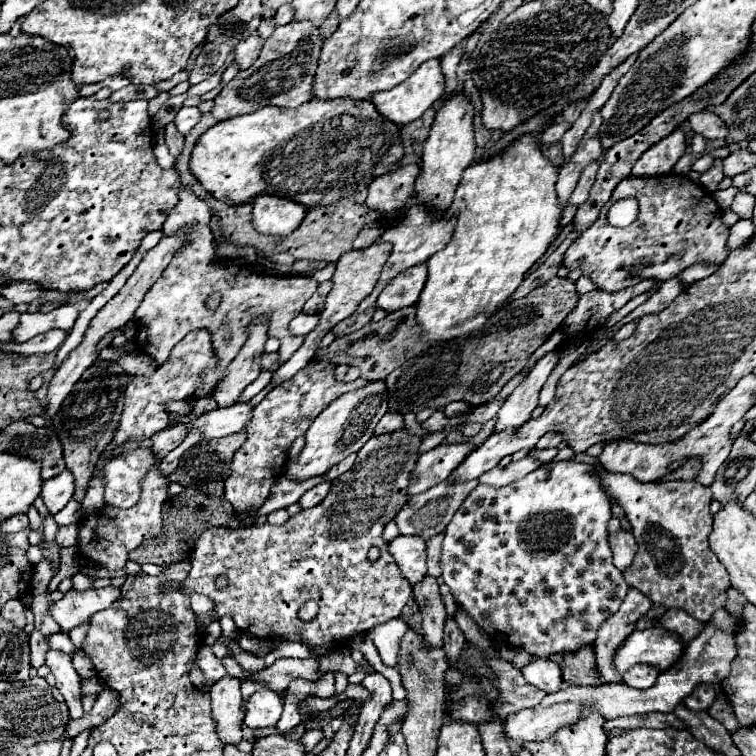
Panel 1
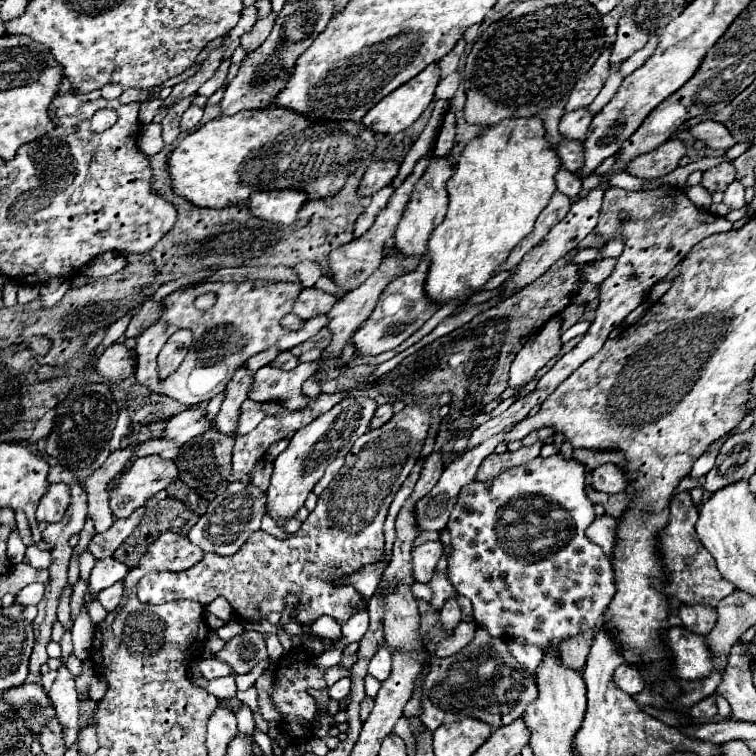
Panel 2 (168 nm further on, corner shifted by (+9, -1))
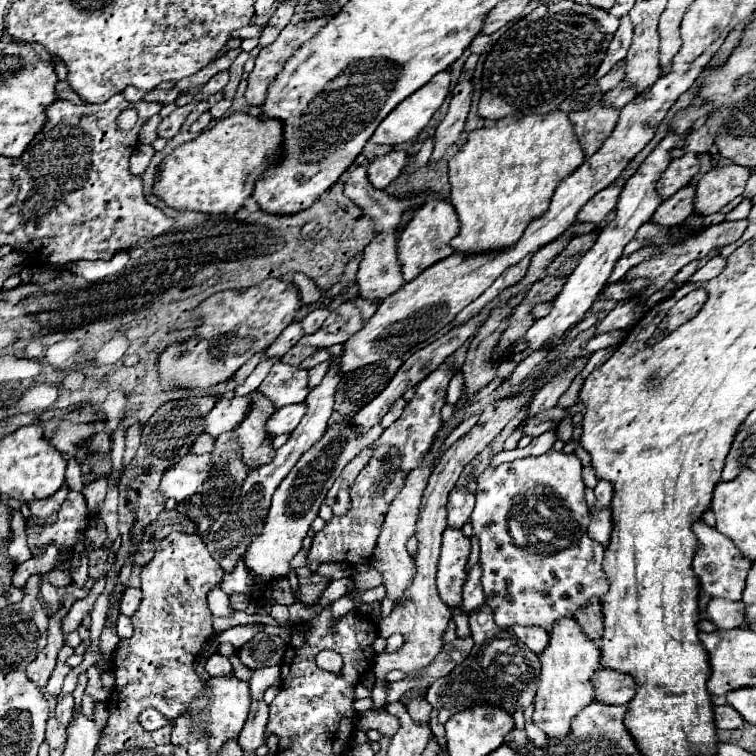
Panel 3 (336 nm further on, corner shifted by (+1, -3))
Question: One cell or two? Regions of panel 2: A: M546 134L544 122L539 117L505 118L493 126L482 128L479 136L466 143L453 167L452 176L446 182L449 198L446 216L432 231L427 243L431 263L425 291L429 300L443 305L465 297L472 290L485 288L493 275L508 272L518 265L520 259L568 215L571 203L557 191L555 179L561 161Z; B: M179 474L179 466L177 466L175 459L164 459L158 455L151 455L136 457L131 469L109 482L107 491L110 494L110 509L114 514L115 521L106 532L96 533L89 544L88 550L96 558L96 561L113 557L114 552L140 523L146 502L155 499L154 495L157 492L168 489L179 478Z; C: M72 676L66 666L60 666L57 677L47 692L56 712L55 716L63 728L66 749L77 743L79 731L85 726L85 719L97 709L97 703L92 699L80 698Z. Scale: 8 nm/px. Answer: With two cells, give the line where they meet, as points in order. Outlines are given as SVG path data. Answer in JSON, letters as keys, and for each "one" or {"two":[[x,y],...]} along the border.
{"A":{"two":[[557,191],[541,210],[531,230],[509,252],[502,263],[495,268],[495,273]]},"B":{"two":[[142,507],[138,507],[125,518],[115,519]]},"C":{"two":[[80,698],[78,700],[79,730]]}}

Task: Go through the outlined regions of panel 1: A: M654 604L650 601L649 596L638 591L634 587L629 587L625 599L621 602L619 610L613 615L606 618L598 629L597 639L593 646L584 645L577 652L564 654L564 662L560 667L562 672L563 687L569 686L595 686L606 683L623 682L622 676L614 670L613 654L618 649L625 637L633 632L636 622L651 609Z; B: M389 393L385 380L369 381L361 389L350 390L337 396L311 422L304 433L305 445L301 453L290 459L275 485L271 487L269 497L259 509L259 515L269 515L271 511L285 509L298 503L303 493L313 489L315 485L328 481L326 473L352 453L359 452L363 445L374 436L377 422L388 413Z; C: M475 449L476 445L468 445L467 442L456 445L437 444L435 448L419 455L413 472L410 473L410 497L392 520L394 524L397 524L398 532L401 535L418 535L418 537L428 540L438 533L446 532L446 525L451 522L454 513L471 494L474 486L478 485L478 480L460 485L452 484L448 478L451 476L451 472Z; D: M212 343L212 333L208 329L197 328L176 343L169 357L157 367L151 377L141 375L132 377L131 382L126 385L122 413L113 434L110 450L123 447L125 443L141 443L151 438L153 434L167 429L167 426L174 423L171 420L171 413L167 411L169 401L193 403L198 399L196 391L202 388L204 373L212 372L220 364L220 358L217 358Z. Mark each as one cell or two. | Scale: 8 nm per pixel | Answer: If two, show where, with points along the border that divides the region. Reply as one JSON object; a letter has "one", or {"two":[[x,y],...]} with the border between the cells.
{"A":{"two":[[592,646],[597,665],[602,683]]},"B":{"two":[[325,474],[316,474],[303,480],[294,480],[283,475]]},"C":{"two":[[447,480],[442,480],[427,490],[410,496]]},"D":"one"}

